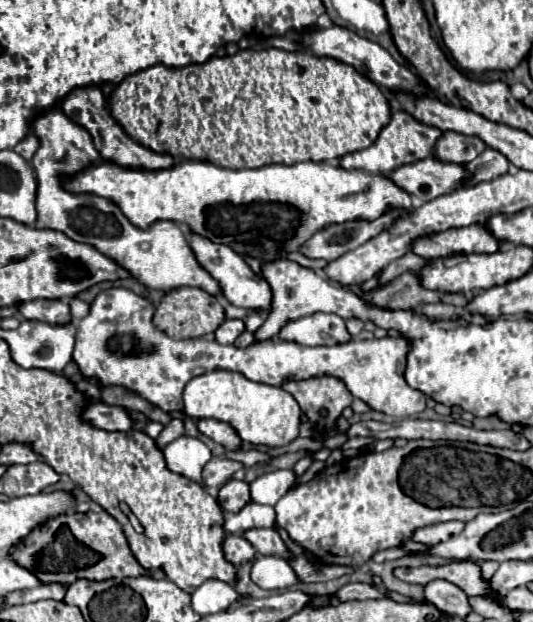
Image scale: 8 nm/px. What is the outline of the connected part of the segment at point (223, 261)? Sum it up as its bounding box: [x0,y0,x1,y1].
[188,231,270,313]

